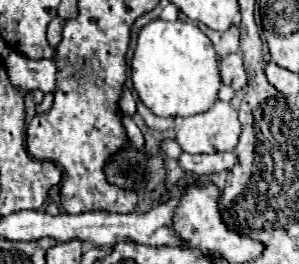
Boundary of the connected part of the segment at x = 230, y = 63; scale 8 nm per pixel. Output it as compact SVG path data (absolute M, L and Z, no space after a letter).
M230 54L220 60L220 76L222 82L232 86L234 90L242 90L246 86L246 72L242 66L242 56L240 54Z

